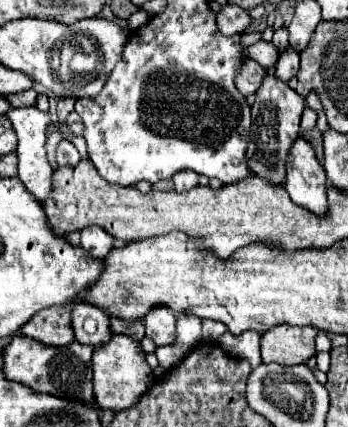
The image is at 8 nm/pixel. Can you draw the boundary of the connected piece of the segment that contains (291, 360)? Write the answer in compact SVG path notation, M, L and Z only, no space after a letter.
M274 327L262 335L262 361L278 365L308 363L316 355L316 327Z

